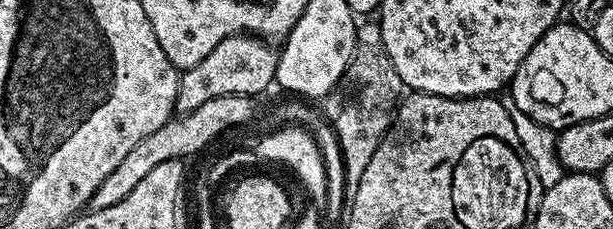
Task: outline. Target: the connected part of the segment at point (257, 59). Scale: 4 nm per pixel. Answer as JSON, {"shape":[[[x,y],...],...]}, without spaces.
{"shape":[[[235,34],[231,38],[221,40],[205,60],[201,60],[193,68],[182,71],[179,75],[179,91],[176,107],[194,108],[205,104],[205,100],[213,100],[217,96],[245,94],[259,96],[262,90],[272,88],[275,79],[277,54],[271,51],[266,41],[250,34]]]}

